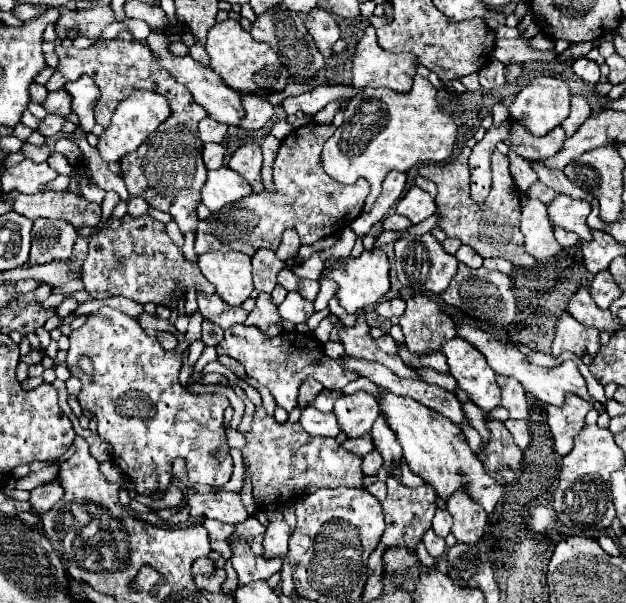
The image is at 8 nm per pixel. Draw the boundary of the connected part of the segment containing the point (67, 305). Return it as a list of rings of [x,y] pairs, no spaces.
[[[67,298],[67,300],[63,300],[57,308],[55,308],[55,312],[57,312],[57,316],[61,318],[61,320],[65,320],[69,314],[73,314],[77,310],[77,302],[75,302],[75,298]]]

